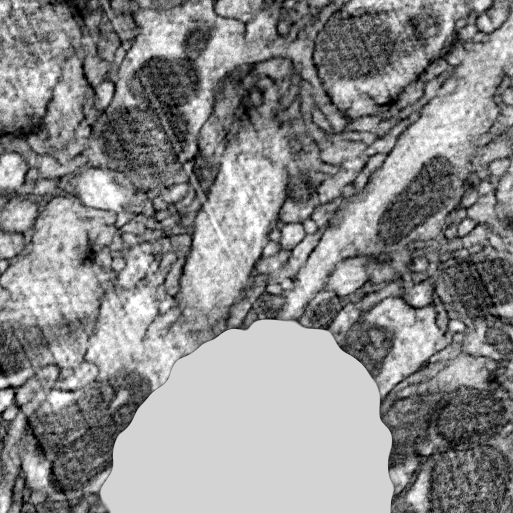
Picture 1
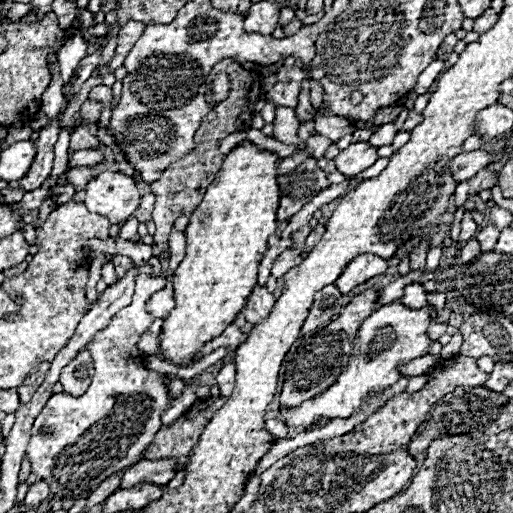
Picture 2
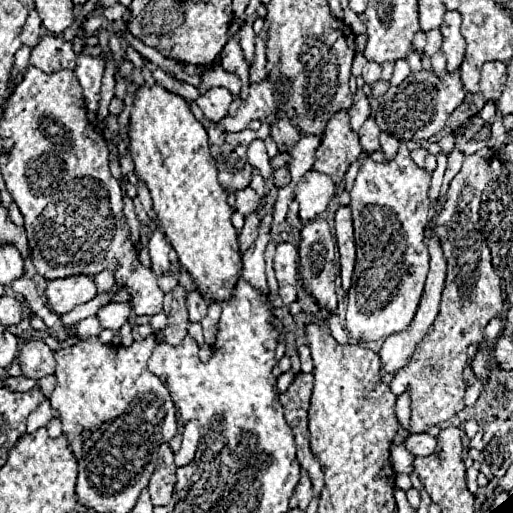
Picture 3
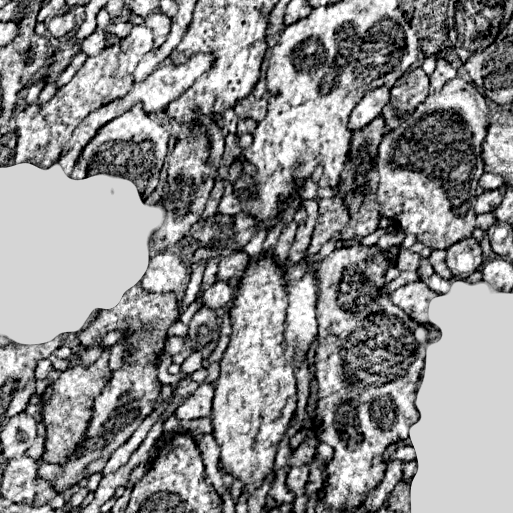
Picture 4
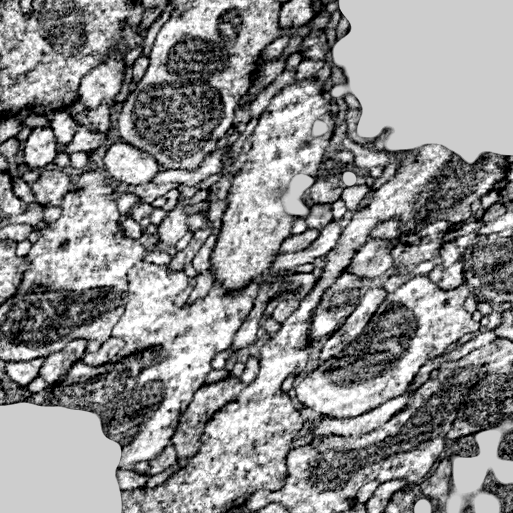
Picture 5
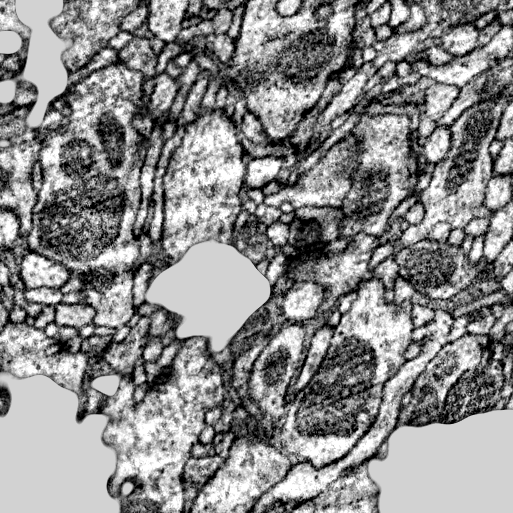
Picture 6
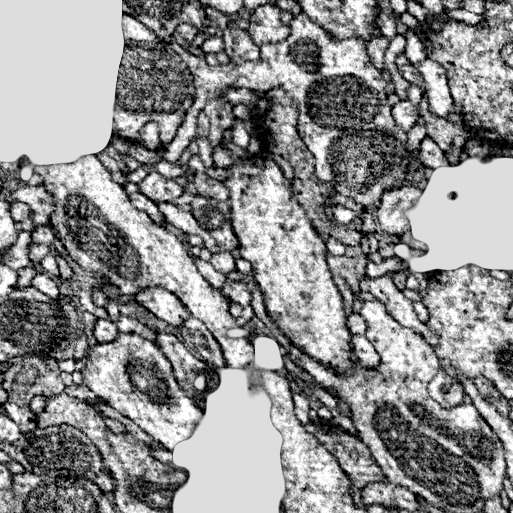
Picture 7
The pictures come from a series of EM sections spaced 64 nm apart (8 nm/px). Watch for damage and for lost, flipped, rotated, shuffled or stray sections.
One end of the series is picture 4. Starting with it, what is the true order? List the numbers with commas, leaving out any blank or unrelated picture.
4, 6, 3, 5, 1, 7, 2

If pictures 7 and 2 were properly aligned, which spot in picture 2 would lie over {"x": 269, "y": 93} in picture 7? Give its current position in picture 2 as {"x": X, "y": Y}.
{"x": 238, "y": 68}

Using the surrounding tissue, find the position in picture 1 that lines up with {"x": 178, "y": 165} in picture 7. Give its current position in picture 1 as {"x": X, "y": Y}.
{"x": 333, "y": 134}

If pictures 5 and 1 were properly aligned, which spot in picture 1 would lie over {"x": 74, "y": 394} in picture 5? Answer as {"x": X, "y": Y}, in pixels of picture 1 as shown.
{"x": 48, "y": 420}

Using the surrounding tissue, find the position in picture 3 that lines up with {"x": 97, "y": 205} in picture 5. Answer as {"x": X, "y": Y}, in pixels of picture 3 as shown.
{"x": 80, "y": 343}

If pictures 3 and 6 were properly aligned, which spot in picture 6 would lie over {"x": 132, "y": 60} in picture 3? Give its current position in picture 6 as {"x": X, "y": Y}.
{"x": 209, "y": 96}

